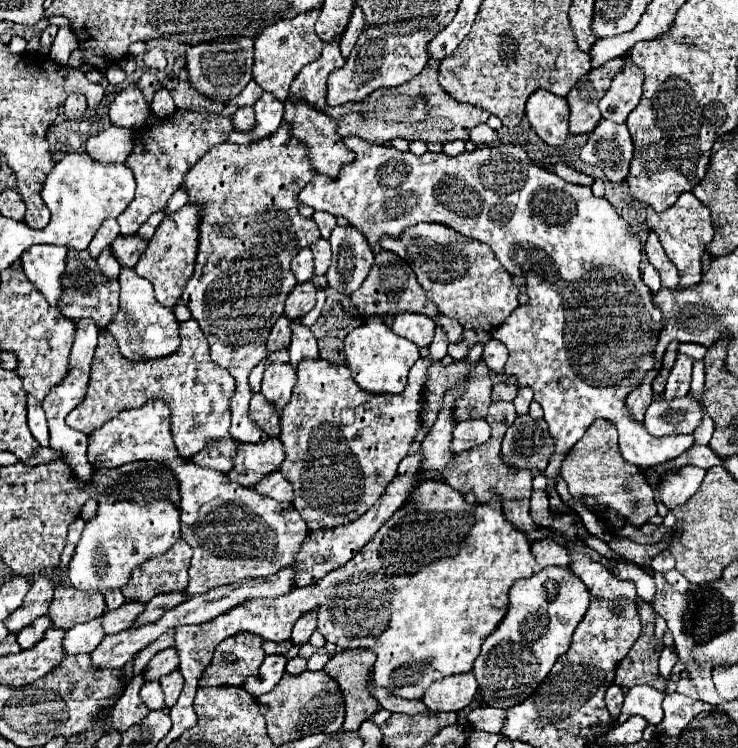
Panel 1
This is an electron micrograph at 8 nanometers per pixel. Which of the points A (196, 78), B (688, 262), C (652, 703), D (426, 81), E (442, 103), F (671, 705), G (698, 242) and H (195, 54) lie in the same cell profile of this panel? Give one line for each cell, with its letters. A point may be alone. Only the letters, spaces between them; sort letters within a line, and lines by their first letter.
A H
B G
C
D E
F

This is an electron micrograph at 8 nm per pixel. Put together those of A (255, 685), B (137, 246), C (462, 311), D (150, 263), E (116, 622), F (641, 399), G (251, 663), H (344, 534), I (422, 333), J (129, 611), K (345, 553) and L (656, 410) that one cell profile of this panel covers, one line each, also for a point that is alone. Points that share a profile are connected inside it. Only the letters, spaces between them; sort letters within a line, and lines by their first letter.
A
B
C
D
E J
F
G
H K
I
L

